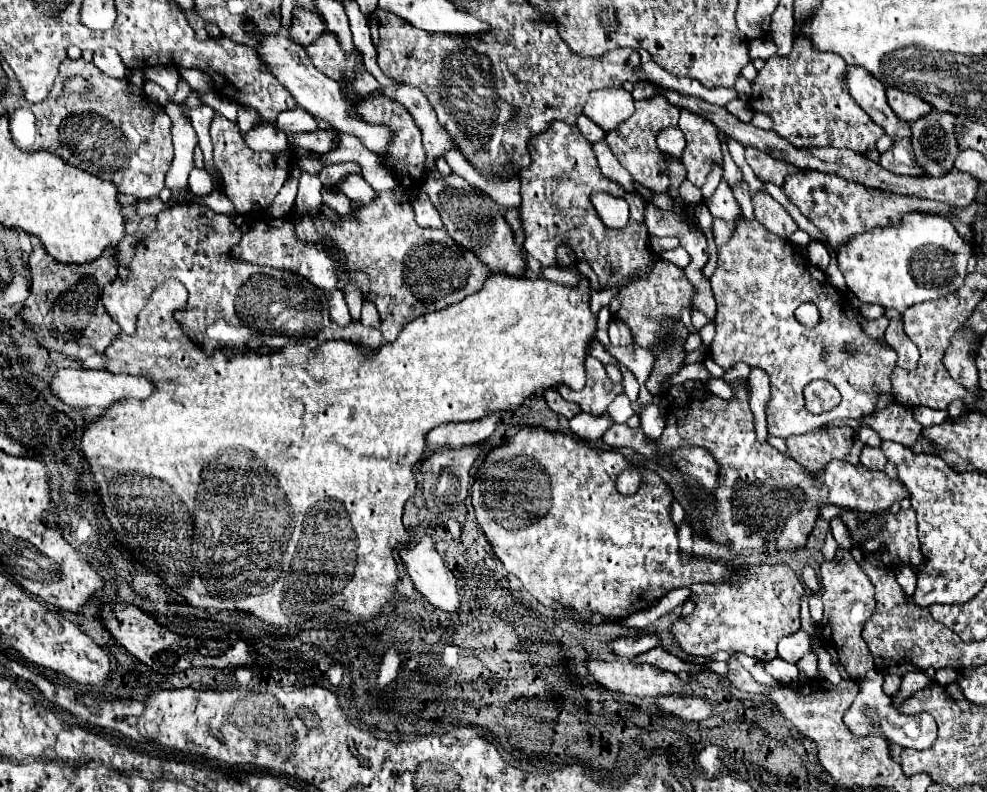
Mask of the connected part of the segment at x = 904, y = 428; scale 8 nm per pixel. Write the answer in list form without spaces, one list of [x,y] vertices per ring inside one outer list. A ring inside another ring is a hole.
[[[893,403],[881,411],[871,413],[869,417],[861,419],[845,419],[845,421],[833,421],[825,427],[841,427],[849,425],[853,429],[859,429],[861,425],[869,425],[879,433],[881,439],[889,439],[895,443],[901,443],[905,447],[915,445],[915,441],[921,437],[921,425],[913,419],[913,411],[909,407],[903,407],[899,403]]]

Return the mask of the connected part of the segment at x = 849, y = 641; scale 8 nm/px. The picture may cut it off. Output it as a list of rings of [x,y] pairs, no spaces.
[[[837,551],[833,561],[825,561],[821,565],[821,599],[823,599],[823,619],[817,623],[815,637],[819,639],[821,647],[833,657],[841,679],[857,681],[869,669],[873,669],[873,657],[861,637],[865,623],[873,615],[875,599],[873,599],[873,585],[861,571],[861,567],[853,561],[851,553]]]

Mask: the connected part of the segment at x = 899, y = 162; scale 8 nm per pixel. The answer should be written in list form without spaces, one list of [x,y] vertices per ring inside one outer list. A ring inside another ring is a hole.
[[[901,139],[893,143],[879,157],[879,167],[895,173],[895,175],[921,175],[921,167],[913,159],[913,149],[909,139]]]

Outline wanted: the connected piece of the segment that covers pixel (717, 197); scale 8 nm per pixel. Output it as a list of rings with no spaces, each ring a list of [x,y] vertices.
[[[725,181],[717,187],[711,203],[705,203],[705,205],[709,207],[709,211],[711,211],[711,215],[713,215],[715,219],[737,221],[737,217],[741,215],[741,207],[739,207],[739,203],[737,203],[731,187],[727,187]]]

